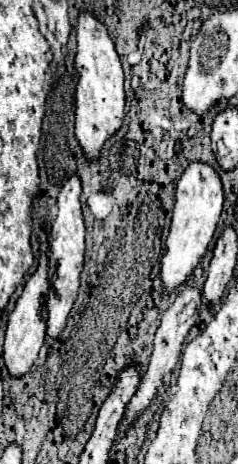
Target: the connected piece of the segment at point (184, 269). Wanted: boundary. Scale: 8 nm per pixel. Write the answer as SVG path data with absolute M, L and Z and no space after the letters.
M192 162L182 178L176 184L176 202L172 210L170 234L166 238L166 250L160 258L160 278L162 278L162 294L172 294L178 286L182 286L194 272L194 268L202 262L210 240L214 238L214 230L222 212L222 182L212 166L202 162Z

